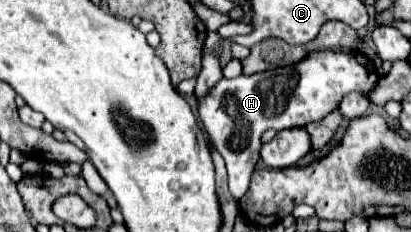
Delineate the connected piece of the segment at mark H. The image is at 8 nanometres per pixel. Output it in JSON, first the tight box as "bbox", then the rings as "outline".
{"bbox":[197,51,377,199],"outline":[[[319,51],[305,57],[299,65],[271,69],[257,75],[241,75],[237,79],[217,81],[207,95],[197,103],[199,117],[205,125],[211,145],[221,153],[229,173],[229,189],[235,199],[249,189],[251,175],[257,165],[261,135],[267,129],[305,127],[311,121],[323,119],[339,107],[345,93],[369,93],[377,85],[377,71],[369,57],[355,51]]]}

